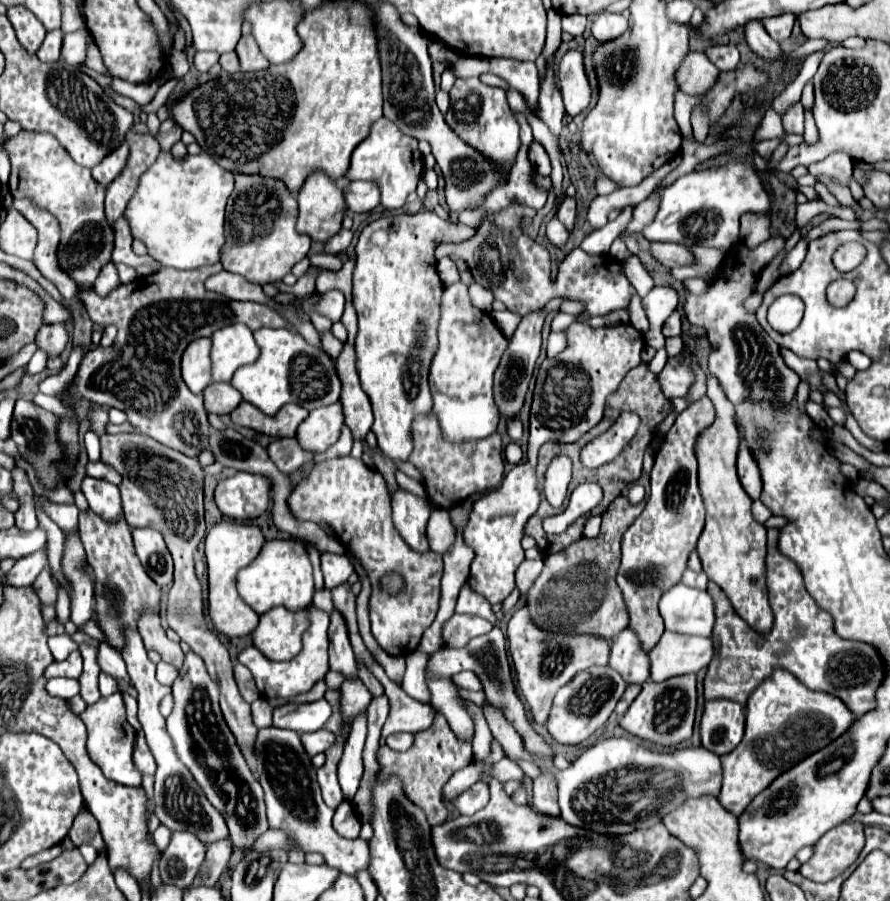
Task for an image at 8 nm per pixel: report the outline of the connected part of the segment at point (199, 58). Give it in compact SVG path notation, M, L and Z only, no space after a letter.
M207 51L207 53L195 53L195 59L193 59L193 63L195 63L195 67L197 67L197 71L201 71L201 73L207 73L215 63L217 63L217 59L219 59L219 55L217 53L213 53L213 51Z

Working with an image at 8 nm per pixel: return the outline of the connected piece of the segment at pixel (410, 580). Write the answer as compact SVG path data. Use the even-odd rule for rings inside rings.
M351 455L321 461L289 495L289 509L299 521L327 525L345 543L345 549L363 565L371 581L371 633L383 651L391 655L411 655L423 631L433 623L439 608L440 582L443 574L442 555L429 551L427 555L409 551L391 521L391 499L379 471L367 467ZM387 571L399 571L405 587L399 595L383 593L379 579Z

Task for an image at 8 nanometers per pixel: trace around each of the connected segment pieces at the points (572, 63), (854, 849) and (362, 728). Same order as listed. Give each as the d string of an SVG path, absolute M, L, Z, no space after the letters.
M567 51L557 65L557 85L565 103L567 115L579 115L591 99L591 87L583 69L583 53Z
M843 823L827 831L815 845L815 855L801 865L799 873L811 881L829 881L841 875L865 845L861 823Z
M355 719L353 721L353 731L345 743L343 757L339 761L339 785L343 789L343 797L347 801L353 799L353 795L359 789L359 781L363 777L363 761L361 761L361 751L367 735L367 721L365 719Z

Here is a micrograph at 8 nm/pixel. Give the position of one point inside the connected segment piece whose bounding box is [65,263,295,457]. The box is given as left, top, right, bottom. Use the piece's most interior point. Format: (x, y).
(157, 316)

